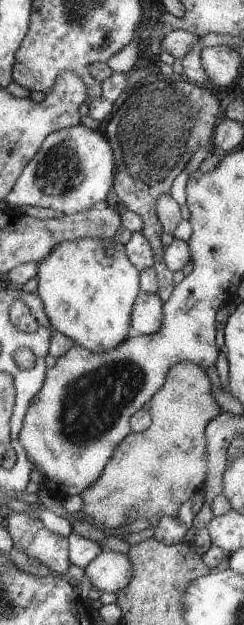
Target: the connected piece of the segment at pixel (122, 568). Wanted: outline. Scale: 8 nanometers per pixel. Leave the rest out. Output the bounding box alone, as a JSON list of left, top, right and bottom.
[84,549,134,594]

